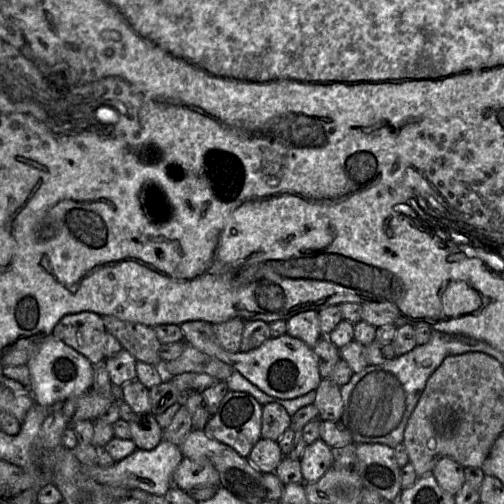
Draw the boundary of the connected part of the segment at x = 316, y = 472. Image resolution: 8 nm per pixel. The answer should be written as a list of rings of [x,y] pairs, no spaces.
[[[318,439],[306,446],[300,465],[304,483],[315,483],[321,479],[333,465],[332,448]]]

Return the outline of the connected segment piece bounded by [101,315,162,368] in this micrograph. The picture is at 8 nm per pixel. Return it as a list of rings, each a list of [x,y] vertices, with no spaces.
[[[101,316],[107,332],[121,343],[123,349],[130,352],[137,361],[143,361],[160,368],[159,355],[162,343],[152,327],[144,324],[123,321],[114,316]]]

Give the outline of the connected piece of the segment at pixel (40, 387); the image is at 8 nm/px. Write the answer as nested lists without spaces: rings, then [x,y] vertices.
[[[49,335],[43,338],[35,354],[26,363],[30,376],[30,392],[34,402],[51,407],[69,398],[80,396],[92,388],[93,364],[84,355]]]

